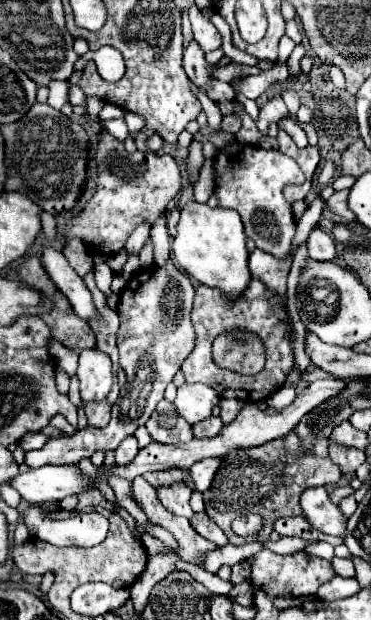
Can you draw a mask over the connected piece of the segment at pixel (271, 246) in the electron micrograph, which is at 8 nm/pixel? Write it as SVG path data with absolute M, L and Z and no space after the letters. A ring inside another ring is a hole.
M231 143L215 155L215 195L219 201L219 207L235 209L241 215L241 221L245 225L245 233L249 239L255 241L257 249L271 253L275 259L283 261L291 257L291 241L295 235L295 219L291 205L283 197L283 185L285 179L281 175L261 175L259 167L295 167L291 163L293 159L283 155L277 149L265 151L255 145L247 143Z

